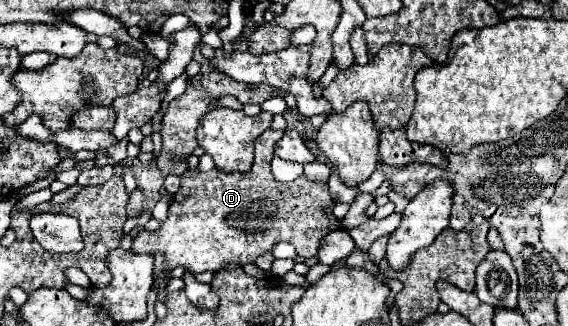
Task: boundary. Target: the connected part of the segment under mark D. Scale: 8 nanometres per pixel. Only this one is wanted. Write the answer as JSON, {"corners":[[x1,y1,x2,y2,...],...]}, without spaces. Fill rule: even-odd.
{"corners":[[267,129,255,141,253,169,249,173,221,173,213,169,201,173,189,169,181,175,181,189,175,193,169,207,169,217,157,231,141,231,133,237,133,253,163,253,167,271,183,265,185,269,219,271,227,263,247,265,273,249,275,243,287,241,295,245,297,255,317,257,319,245,327,233,339,229,341,223,333,215,333,199,327,183,307,181,305,175,293,183,277,183,271,173,274,147,281,139,281,131],[229,223,245,223,245,229]]}

